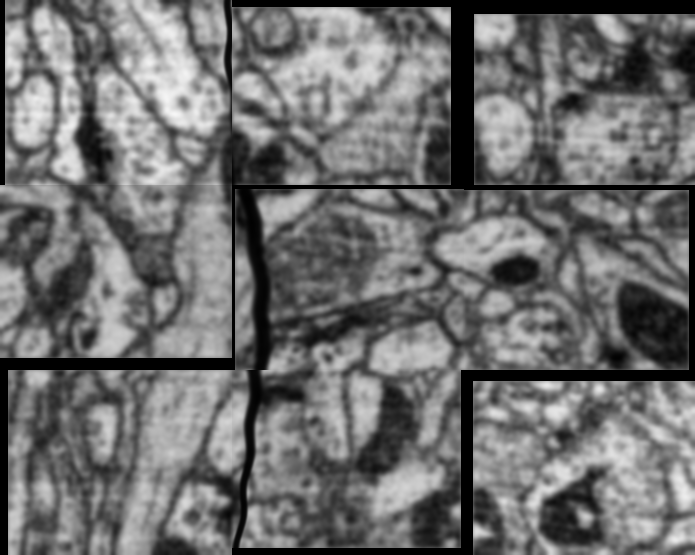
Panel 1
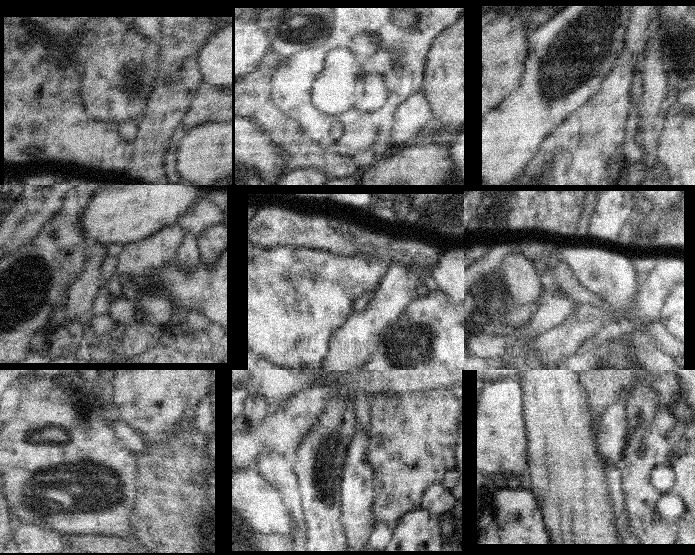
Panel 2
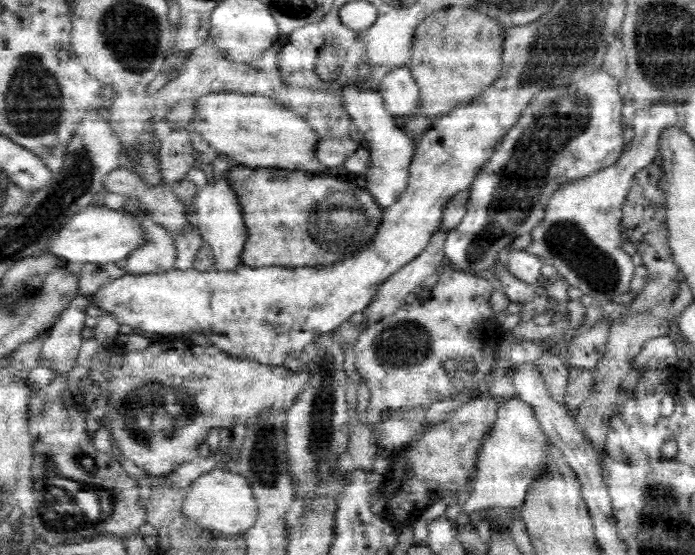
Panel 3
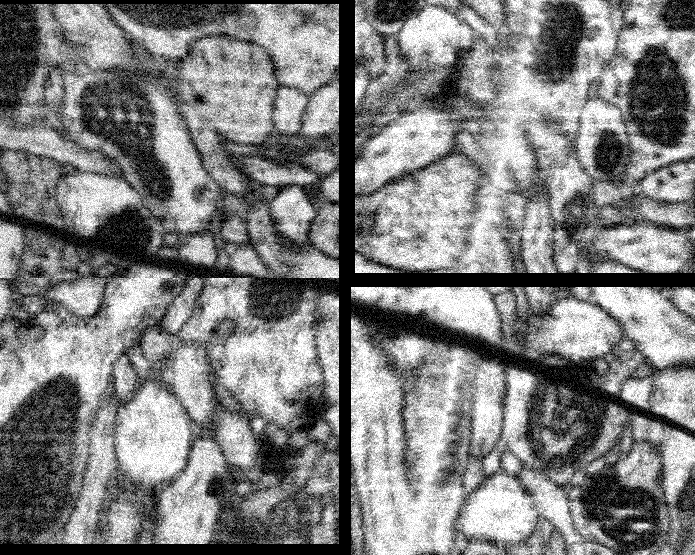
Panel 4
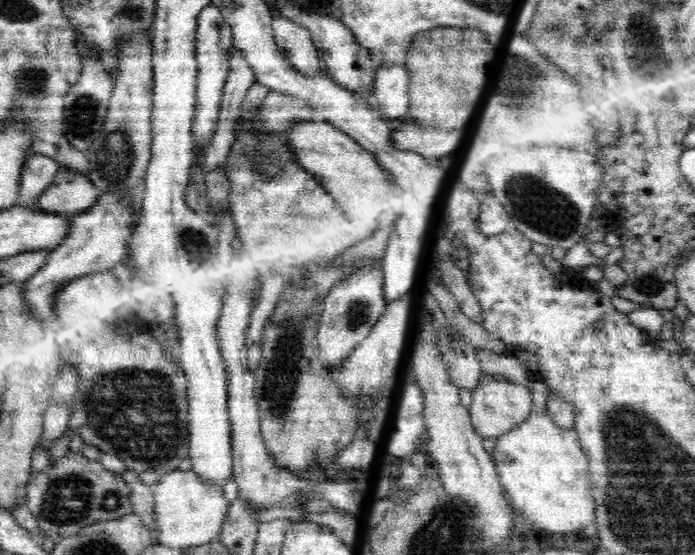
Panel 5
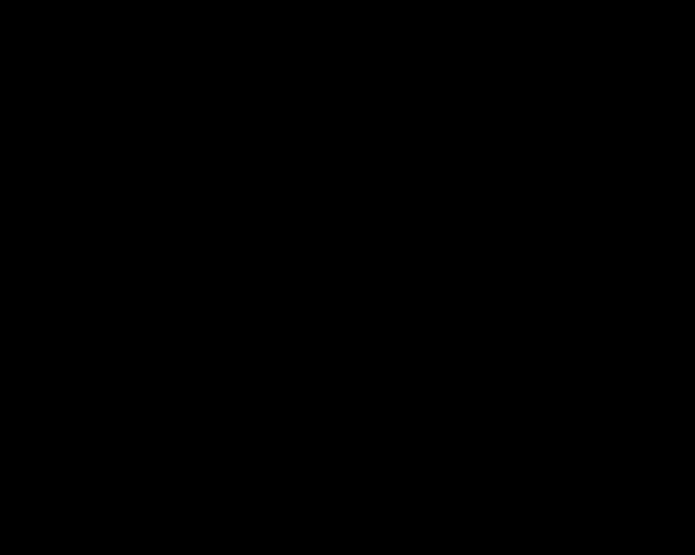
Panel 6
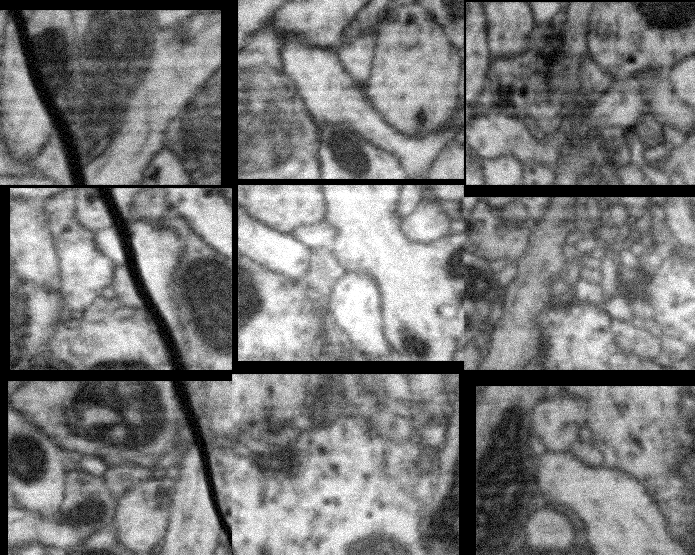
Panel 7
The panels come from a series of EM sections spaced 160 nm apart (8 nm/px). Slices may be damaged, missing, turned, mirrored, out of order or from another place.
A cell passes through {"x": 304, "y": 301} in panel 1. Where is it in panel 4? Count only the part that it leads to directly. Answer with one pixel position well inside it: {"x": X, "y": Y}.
{"x": 437, "y": 199}

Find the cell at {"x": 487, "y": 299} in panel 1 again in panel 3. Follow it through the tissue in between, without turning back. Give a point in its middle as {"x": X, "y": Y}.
{"x": 159, "y": 254}

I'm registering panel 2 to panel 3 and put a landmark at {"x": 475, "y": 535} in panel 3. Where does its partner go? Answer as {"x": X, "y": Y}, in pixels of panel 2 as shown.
{"x": 486, "y": 515}

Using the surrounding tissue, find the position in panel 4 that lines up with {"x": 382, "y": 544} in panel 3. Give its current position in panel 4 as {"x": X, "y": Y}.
{"x": 311, "y": 526}

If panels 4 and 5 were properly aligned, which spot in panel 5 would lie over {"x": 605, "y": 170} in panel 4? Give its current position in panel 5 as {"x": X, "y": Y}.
{"x": 91, "y": 159}

